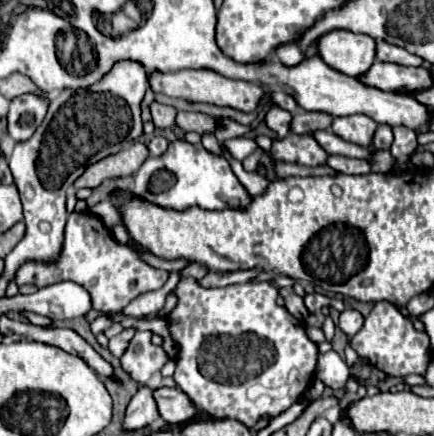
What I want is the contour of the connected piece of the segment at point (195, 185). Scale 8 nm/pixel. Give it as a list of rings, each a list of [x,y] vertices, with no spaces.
[[[173,141],[169,143],[169,149],[159,155],[159,157],[149,157],[141,169],[135,175],[135,195],[161,205],[161,207],[169,207],[169,209],[177,209],[183,211],[187,207],[201,207],[201,209],[245,209],[251,203],[251,193],[239,183],[239,179],[235,177],[233,169],[229,167],[229,161],[223,155],[213,155],[209,153],[201,143],[187,143],[187,141]]]

